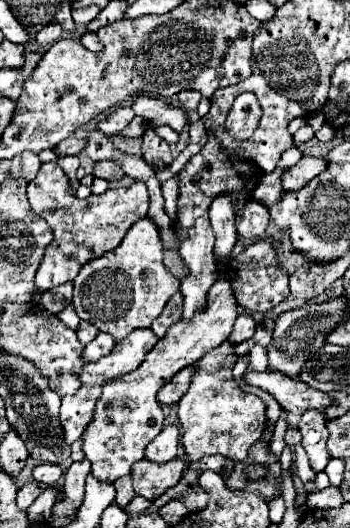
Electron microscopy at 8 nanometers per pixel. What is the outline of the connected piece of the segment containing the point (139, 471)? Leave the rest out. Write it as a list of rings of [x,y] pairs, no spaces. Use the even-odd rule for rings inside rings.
[[[172,459],[168,463],[152,463],[152,461],[138,461],[132,467],[132,487],[136,495],[144,499],[158,499],[166,489],[174,487],[184,471],[184,461]]]

